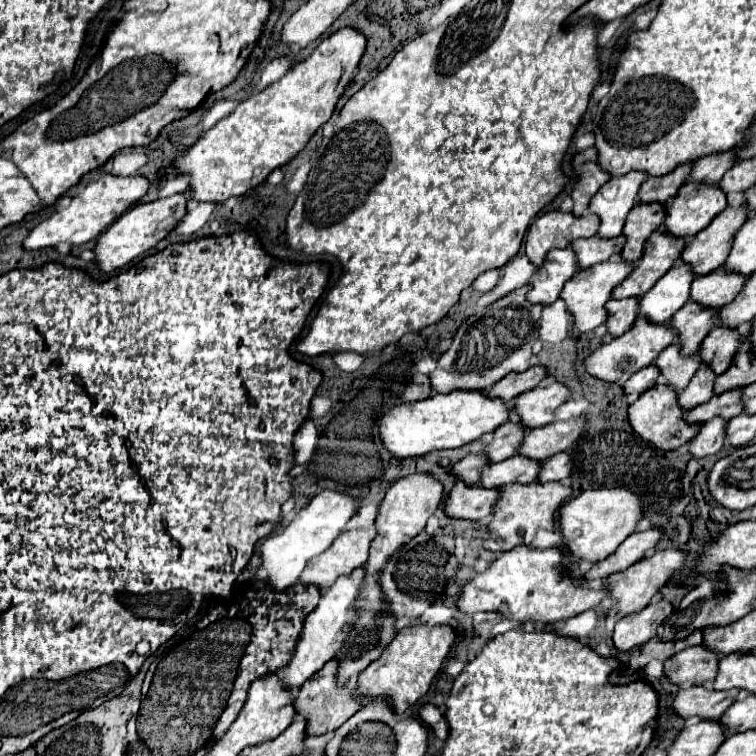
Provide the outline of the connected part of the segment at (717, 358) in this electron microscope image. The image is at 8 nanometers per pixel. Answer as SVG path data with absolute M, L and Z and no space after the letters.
M715 326L701 342L697 354L701 356L701 362L705 362L709 368L713 368L713 372L717 372L717 376L721 376L729 368L733 354L743 346L743 336L745 334L739 330Z

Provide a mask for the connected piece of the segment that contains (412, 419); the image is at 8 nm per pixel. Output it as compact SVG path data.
M463 392L439 394L421 402L399 404L387 410L379 420L379 440L383 448L397 460L425 456L433 450L449 450L469 444L487 432L493 432L499 424L507 422L511 408L499 398L487 398L485 392Z

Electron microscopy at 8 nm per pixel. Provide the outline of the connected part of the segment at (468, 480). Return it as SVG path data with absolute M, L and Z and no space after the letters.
M469 454L469 456L465 456L463 460L459 460L457 464L453 464L453 466L449 468L449 474L451 474L453 478L465 482L465 484L475 486L477 480L479 480L481 468L487 466L487 464L489 464L489 462L487 462L481 454Z

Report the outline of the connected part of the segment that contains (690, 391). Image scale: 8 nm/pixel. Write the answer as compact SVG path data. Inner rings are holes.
M703 364L695 372L693 380L689 382L689 386L679 394L677 402L681 404L681 408L685 408L689 412L691 408L697 408L699 404L709 402L713 398L713 382L715 382L715 378L717 376Z

